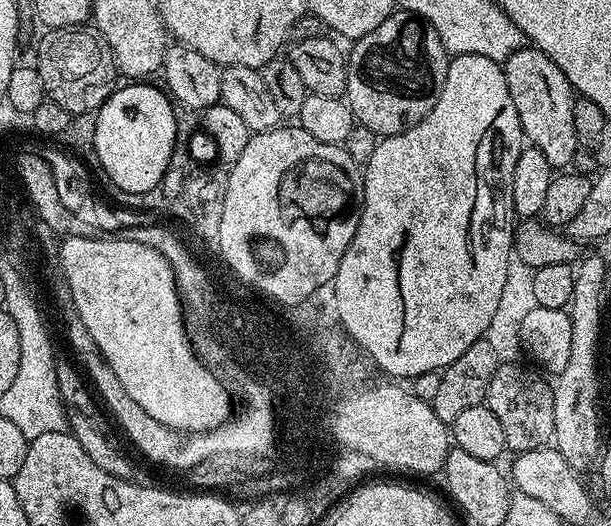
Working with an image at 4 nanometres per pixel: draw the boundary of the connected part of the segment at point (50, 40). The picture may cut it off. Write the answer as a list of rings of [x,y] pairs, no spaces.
[[[86,25],[52,27],[38,43],[38,69],[48,99],[70,111],[71,116],[97,112],[106,98],[116,90],[116,68],[112,49],[97,30]]]

